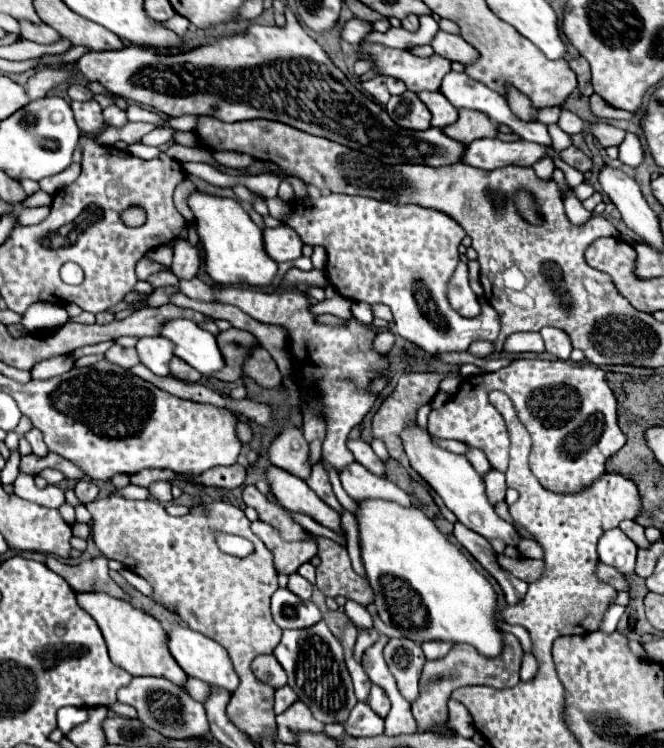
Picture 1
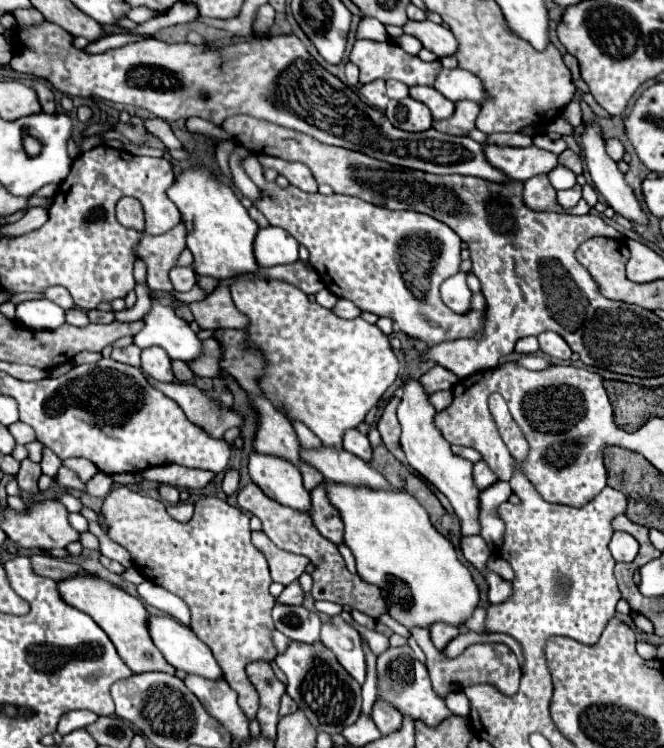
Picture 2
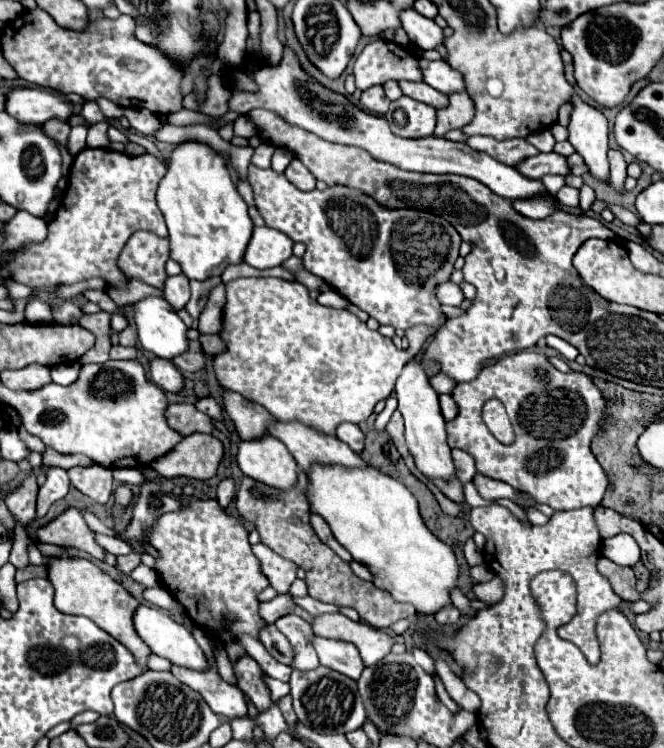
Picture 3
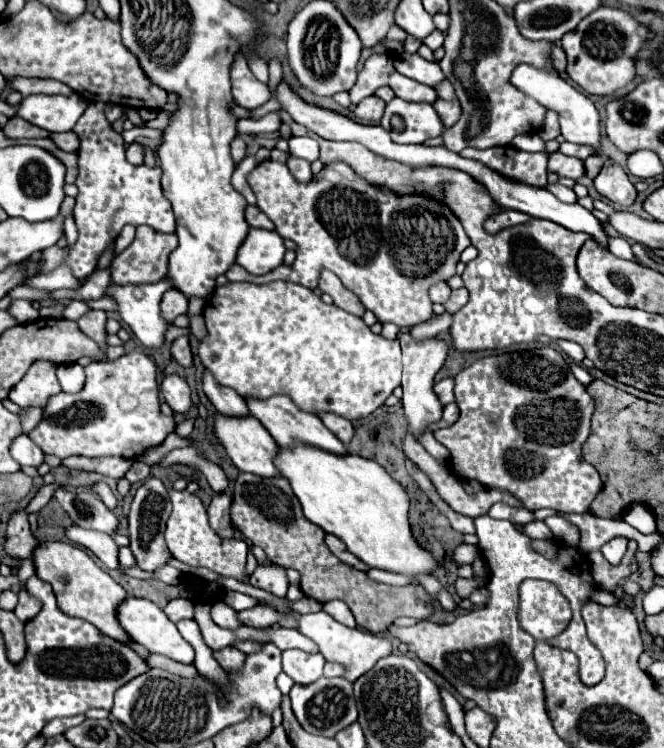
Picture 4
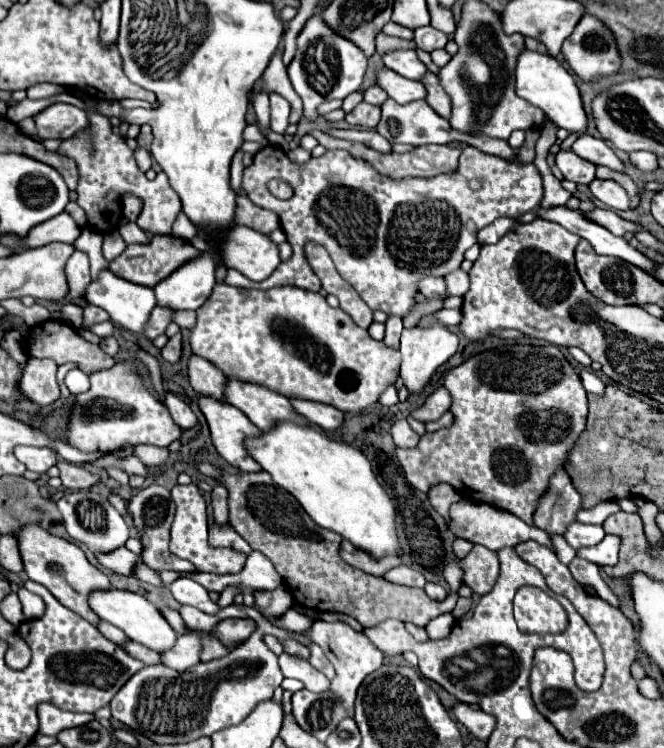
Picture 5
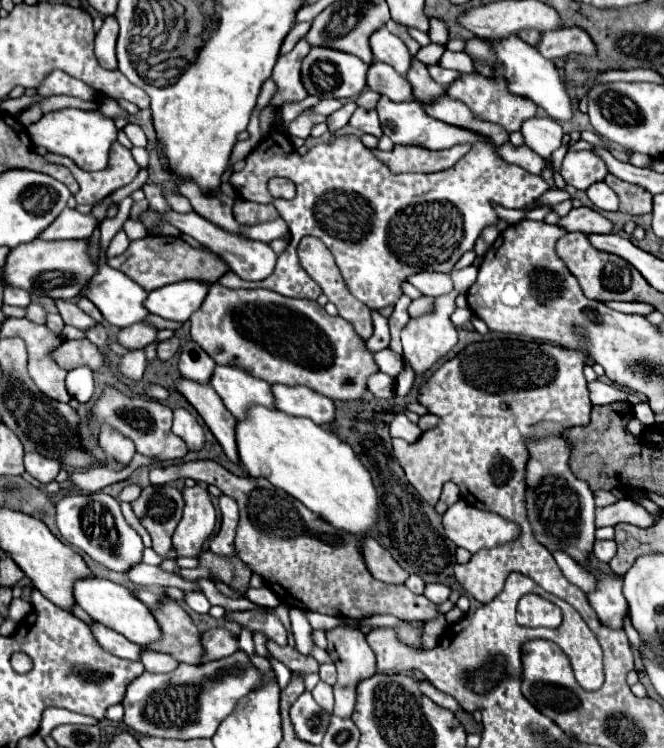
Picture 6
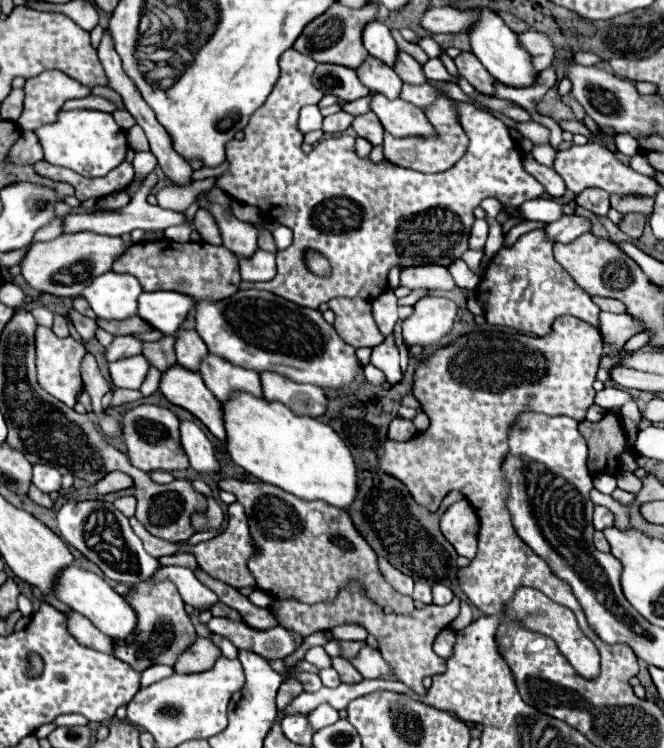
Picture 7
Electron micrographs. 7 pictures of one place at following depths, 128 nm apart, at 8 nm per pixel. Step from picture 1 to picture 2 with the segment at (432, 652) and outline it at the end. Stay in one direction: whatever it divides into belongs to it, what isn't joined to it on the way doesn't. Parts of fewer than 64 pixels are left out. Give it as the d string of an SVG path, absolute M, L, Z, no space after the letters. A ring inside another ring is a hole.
M432 624L432 642L438 650L444 650L444 646L460 634L460 628L452 628L452 624Z

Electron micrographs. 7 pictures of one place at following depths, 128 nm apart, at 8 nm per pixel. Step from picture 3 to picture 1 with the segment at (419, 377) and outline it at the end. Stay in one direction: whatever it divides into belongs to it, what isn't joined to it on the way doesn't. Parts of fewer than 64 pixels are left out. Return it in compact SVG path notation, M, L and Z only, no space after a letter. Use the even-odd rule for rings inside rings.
M408 422L408 426L404 428L404 432L400 434L402 438L402 446L404 452L410 460L410 466L434 488L434 492L444 500L444 504L456 514L458 522L464 524L466 528L478 532L484 538L502 538L506 544L514 546L520 540L520 534L514 530L512 524L504 522L494 508L490 506L488 498L486 498L486 490L484 490L484 480L482 476L472 468L472 464L468 462L466 456L460 454L452 454L450 450L440 448L432 436L418 426L418 422Z

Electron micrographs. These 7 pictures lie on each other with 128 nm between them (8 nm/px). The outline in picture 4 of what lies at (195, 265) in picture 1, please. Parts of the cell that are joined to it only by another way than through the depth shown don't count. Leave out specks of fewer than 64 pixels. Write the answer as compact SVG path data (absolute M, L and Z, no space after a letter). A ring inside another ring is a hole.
M170 288L170 290L164 294L162 302L160 302L160 310L162 310L162 316L164 316L168 322L174 322L176 316L186 314L186 310L188 310L188 300L184 298L184 294L180 294L180 292L176 292L174 288Z

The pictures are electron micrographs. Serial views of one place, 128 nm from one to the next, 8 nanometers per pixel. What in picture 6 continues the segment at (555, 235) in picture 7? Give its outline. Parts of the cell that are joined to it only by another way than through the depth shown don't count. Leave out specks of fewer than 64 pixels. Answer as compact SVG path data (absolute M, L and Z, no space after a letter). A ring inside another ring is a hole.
M574 208L568 216L560 218L560 228L566 232L582 232L582 234L608 234L612 230L612 222L602 218L598 212L590 208Z

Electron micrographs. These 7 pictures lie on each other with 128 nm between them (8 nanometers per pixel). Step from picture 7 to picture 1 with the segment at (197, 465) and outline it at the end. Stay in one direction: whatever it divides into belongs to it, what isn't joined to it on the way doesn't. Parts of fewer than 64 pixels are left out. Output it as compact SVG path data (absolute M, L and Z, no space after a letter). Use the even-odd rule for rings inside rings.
M152 336L140 338L136 344L140 362L150 368L156 376L168 376L168 362L172 358L172 344L166 338Z

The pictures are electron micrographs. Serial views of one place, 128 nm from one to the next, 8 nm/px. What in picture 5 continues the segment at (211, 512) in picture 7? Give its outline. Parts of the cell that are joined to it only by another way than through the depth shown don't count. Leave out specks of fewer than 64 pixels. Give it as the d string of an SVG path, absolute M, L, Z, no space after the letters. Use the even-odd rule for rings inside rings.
M196 484L188 486L176 486L172 490L172 498L176 502L176 518L172 524L172 540L170 540L170 550L178 558L190 560L198 572L214 572L214 574L236 574L244 568L246 556L238 554L230 548L210 548L208 546L208 528L206 528L206 500L202 492L198 490Z

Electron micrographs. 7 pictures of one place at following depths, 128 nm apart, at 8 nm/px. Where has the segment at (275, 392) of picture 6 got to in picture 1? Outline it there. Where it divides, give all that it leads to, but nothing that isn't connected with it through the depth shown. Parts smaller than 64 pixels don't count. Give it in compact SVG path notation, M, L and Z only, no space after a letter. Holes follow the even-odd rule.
M356 438L356 440L348 440L348 450L354 454L356 462L360 462L364 468L368 468L372 474L376 476L384 476L384 464L382 460L374 454L374 450L370 448L368 442Z

